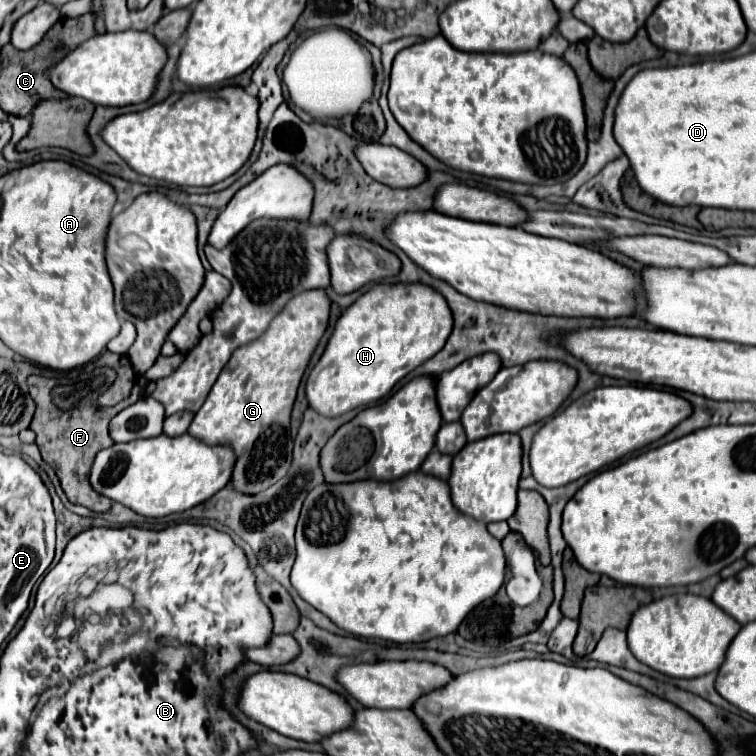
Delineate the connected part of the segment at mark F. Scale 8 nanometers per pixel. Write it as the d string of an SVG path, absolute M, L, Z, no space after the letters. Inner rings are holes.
M32 375L28 377L28 389L30 389L30 397L36 401L36 413L34 413L34 419L32 419L32 425L30 429L36 433L36 445L40 447L40 453L42 453L42 459L56 471L60 483L62 483L62 489L68 497L68 501L72 503L78 503L78 505L84 505L88 507L90 511L98 511L102 513L104 511L104 501L106 497L96 493L88 481L90 477L90 469L92 469L92 463L94 463L94 457L98 451L114 445L112 437L108 435L108 423L110 419L124 407L132 405L134 401L138 401L142 395L144 395L144 389L148 385L148 379L140 377L136 381L136 385L132 387L132 393L130 397L126 397L124 401L120 401L118 405L114 407L96 407L92 401L86 405L86 407L76 407L72 411L60 411L58 407L52 405L52 399L50 399L50 389L54 387L56 383L52 379L46 379L46 377L40 377L40 375Z

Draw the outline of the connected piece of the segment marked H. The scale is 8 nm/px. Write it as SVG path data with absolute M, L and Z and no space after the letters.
M376 283L360 295L338 319L334 335L306 383L306 397L312 409L326 417L338 417L350 409L374 403L390 393L390 389L412 369L436 355L452 331L452 311L436 289L420 283Z

